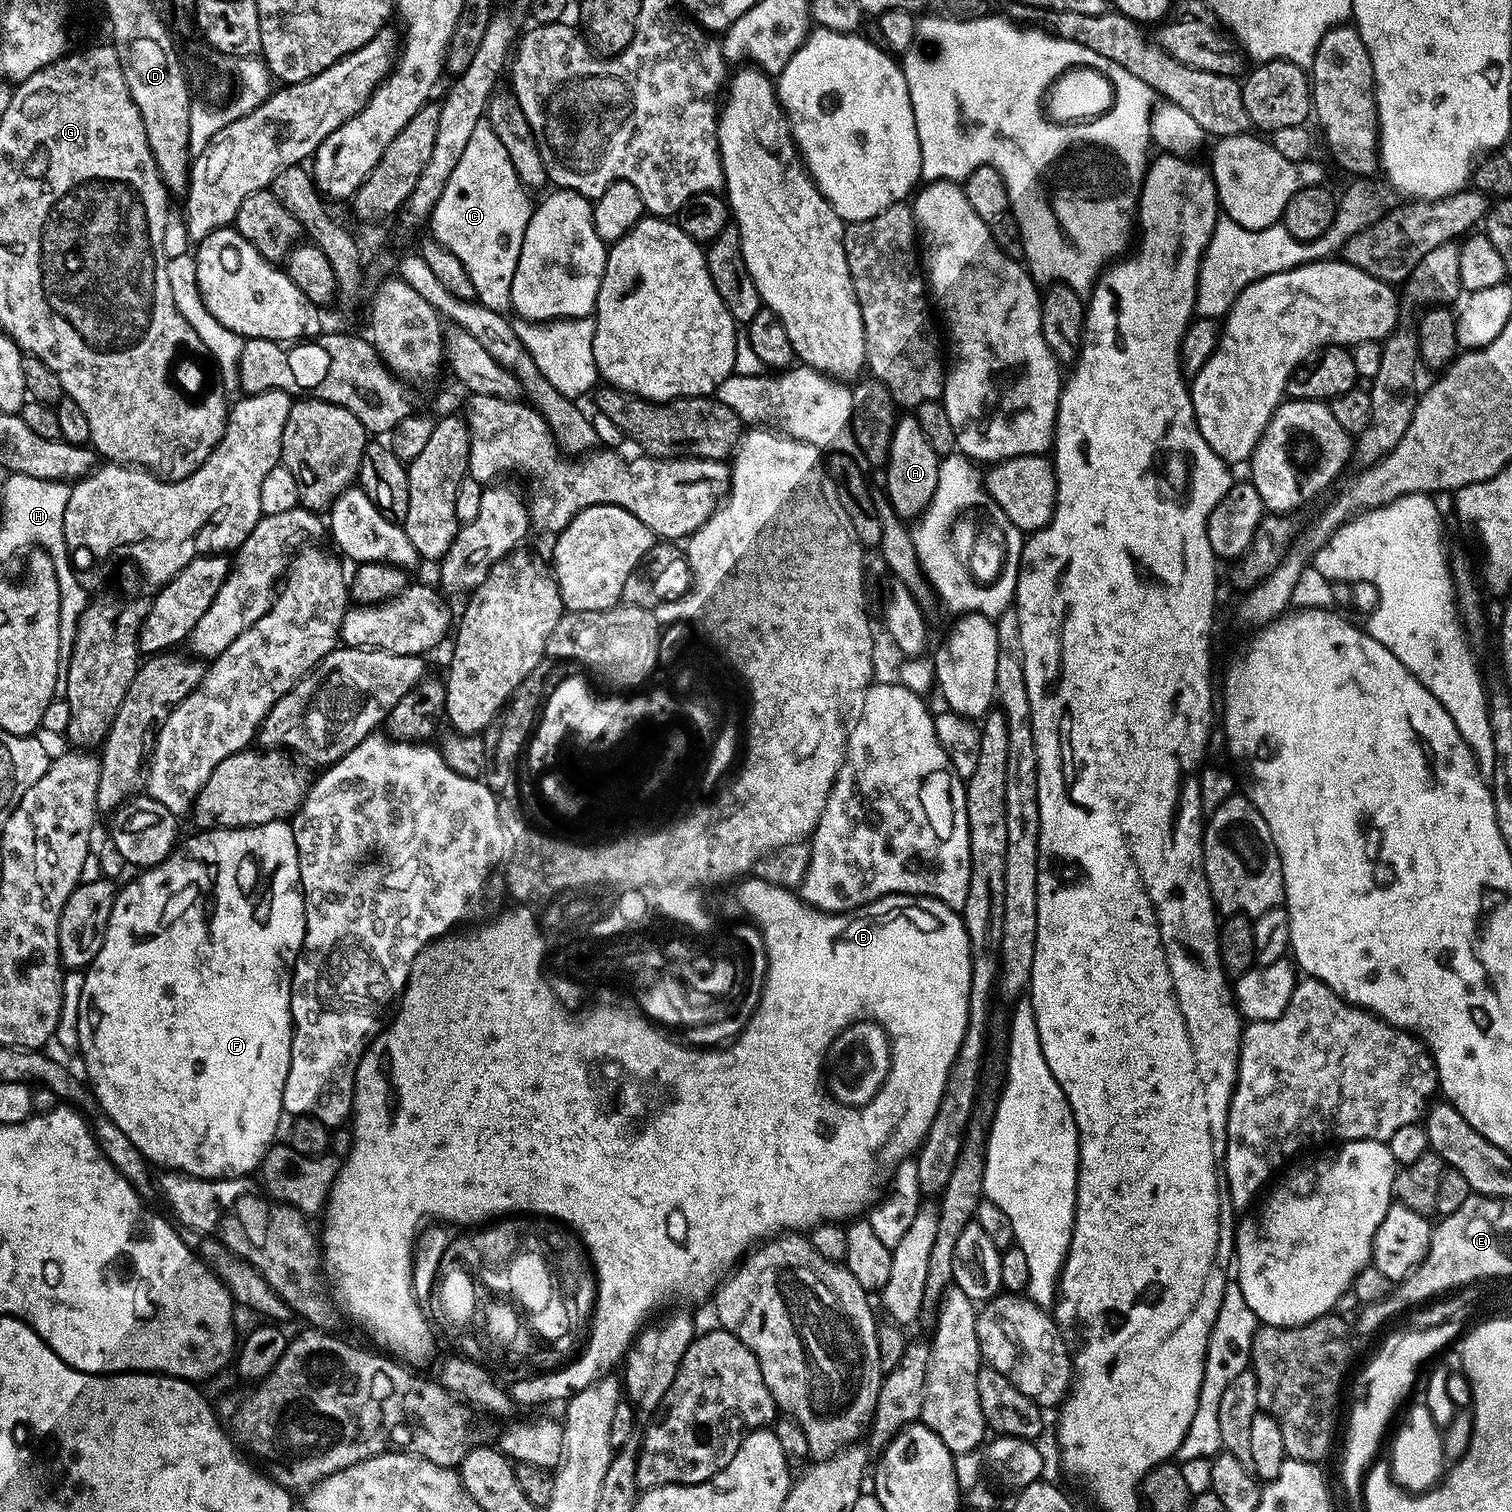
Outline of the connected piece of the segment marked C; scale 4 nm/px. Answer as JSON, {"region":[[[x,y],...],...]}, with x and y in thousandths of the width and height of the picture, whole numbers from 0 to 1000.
{"region":[[[321,81],[313,83],[311,94],[308,94],[308,99],[287,136],[284,149],[288,159],[308,176],[315,198],[324,205],[335,207],[339,204],[339,187],[353,137],[349,130],[350,125],[344,120],[329,89]]]}

